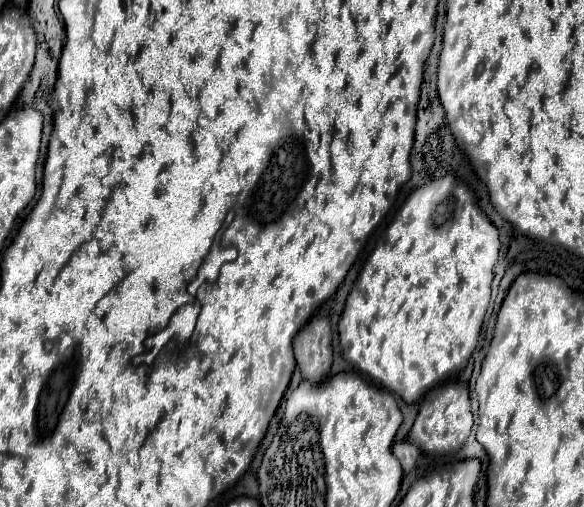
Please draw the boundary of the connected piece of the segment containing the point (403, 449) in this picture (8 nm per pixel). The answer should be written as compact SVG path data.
M407 440L395 442L395 444L393 444L393 454L395 454L395 458L401 462L405 474L409 474L411 470L415 470L415 464L417 464L417 458L419 458L419 448L417 448L417 446L413 446L413 444L407 442Z

